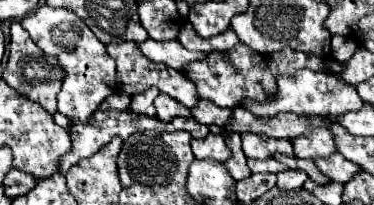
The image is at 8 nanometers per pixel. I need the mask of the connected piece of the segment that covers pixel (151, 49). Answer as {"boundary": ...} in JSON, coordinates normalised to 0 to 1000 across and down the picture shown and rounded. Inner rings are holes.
{"boundary":[[[388,195],[377,215],[366,215],[372,244],[398,283],[398,293],[414,293],[414,302],[436,302],[468,341],[489,332],[495,312],[505,302],[521,302],[521,293],[543,293],[553,263],[543,254],[505,254],[495,244],[479,195],[441,195],[441,205],[420,205],[420,195]]]}

